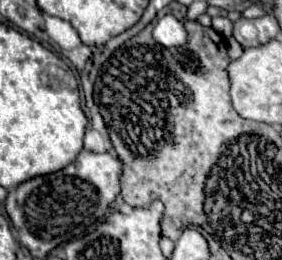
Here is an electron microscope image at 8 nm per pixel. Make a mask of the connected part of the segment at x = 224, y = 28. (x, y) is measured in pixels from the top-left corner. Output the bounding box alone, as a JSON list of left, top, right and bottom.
[211,17,233,39]

